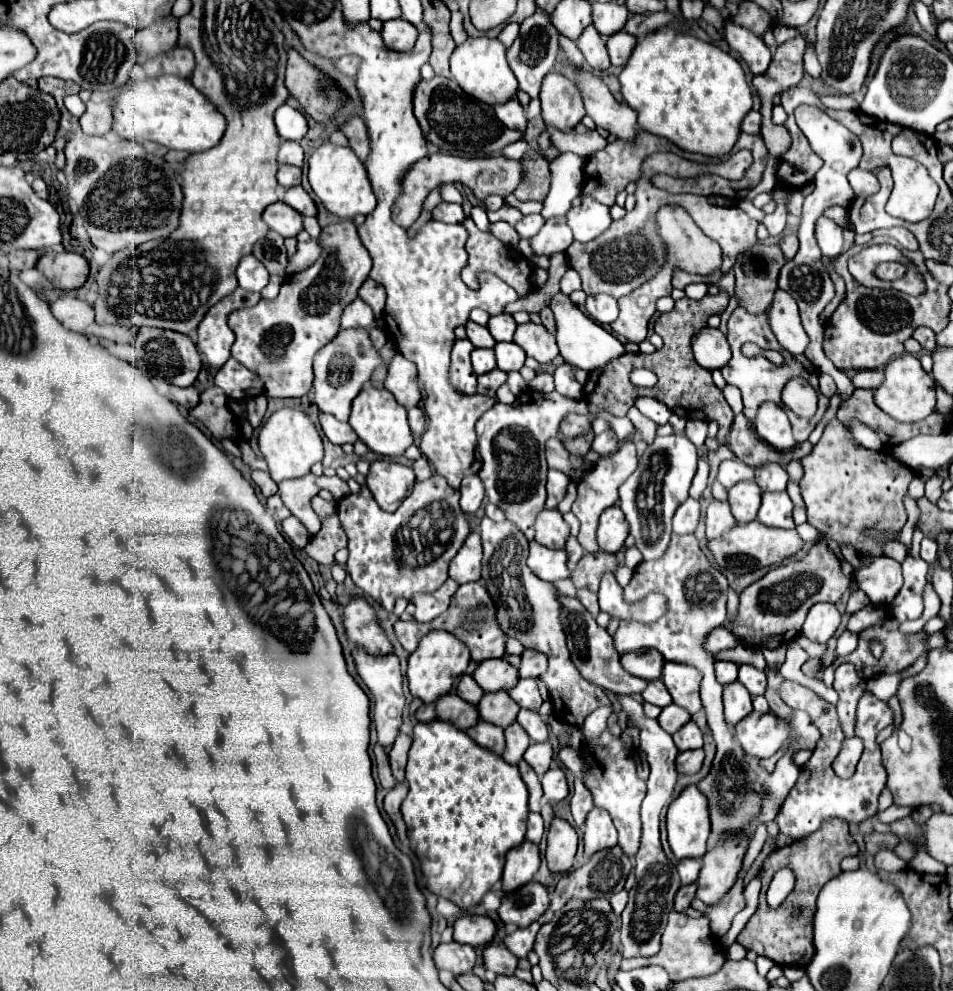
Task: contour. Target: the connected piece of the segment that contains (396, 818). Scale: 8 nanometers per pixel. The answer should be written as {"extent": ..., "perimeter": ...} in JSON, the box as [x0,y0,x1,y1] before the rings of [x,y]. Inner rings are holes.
{"extent":[383,783,409,845],"perimeter":[[[397,783],[397,785],[385,795],[385,805],[383,805],[383,809],[385,809],[385,813],[389,815],[389,819],[393,821],[395,829],[397,829],[399,841],[401,841],[403,845],[409,845],[409,843],[407,843],[407,833],[405,833],[407,829],[405,829],[405,823],[403,823],[403,817],[401,817],[401,803],[403,803],[405,795],[407,795],[407,785],[405,785],[405,783]]]}

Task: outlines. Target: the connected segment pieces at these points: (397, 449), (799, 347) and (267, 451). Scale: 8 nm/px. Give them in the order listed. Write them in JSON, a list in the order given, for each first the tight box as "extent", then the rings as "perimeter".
[{"extent":[349,387,413,457],"perimeter":[[[365,387],[353,399],[353,411],[349,417],[349,425],[355,429],[359,439],[377,455],[383,457],[399,457],[413,443],[413,433],[407,425],[407,409],[395,401],[395,397],[387,389]]]},{"extent":[769,289,809,355],"perimeter":[[[781,289],[775,291],[775,299],[769,309],[769,325],[777,337],[777,341],[791,353],[791,355],[803,355],[809,337],[801,325],[799,309],[793,297]]]},{"extent":[259,407,323,483],"perimeter":[[[283,407],[265,421],[259,433],[259,451],[269,463],[269,473],[275,483],[307,475],[311,465],[323,459],[323,443],[315,423],[295,407]]]}]

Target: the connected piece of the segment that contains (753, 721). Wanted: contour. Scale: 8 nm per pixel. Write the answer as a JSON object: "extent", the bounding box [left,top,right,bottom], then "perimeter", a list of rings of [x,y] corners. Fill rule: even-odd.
{"extent":[735,711,819,759],"perimeter":[[[793,711],[793,715],[789,719],[777,717],[773,713],[749,713],[745,719],[741,719],[735,727],[735,737],[739,741],[739,745],[743,747],[743,751],[751,757],[757,759],[765,759],[771,757],[783,743],[791,743],[791,741],[801,741],[801,749],[815,749],[817,741],[819,741],[819,729],[813,725],[811,717],[805,711]]]}

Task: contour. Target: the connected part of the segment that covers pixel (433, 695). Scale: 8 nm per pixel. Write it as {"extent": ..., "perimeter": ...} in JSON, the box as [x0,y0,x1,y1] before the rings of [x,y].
{"extent":[407,631,471,703],"perimeter":[[[429,631],[409,657],[407,679],[409,679],[411,695],[419,697],[423,703],[435,703],[441,695],[451,691],[455,679],[467,669],[469,661],[471,661],[469,649],[465,649],[465,645],[457,641],[457,637],[445,631]]]}

